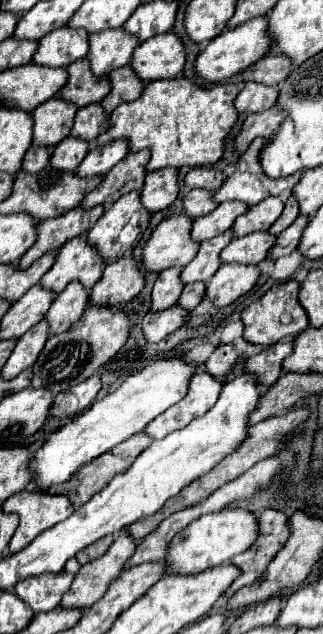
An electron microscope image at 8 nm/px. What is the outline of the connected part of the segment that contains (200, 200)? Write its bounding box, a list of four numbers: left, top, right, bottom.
[182,189,216,219]

